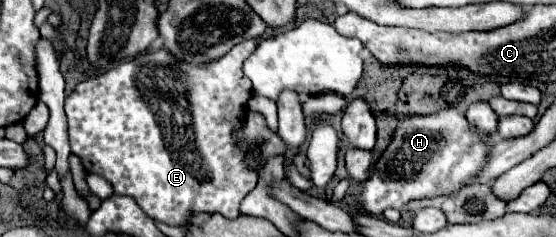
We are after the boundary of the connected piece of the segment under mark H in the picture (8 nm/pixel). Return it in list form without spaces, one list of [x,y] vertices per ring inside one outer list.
[[[446,106],[432,114],[408,114],[402,120],[398,120],[398,126],[394,130],[394,136],[388,144],[388,148],[382,152],[378,162],[374,164],[372,176],[362,184],[360,192],[360,208],[368,216],[380,216],[386,208],[402,210],[410,200],[424,200],[424,198],[438,198],[456,194],[460,188],[472,184],[476,176],[482,172],[490,158],[492,140],[472,126],[468,118],[454,106]]]

